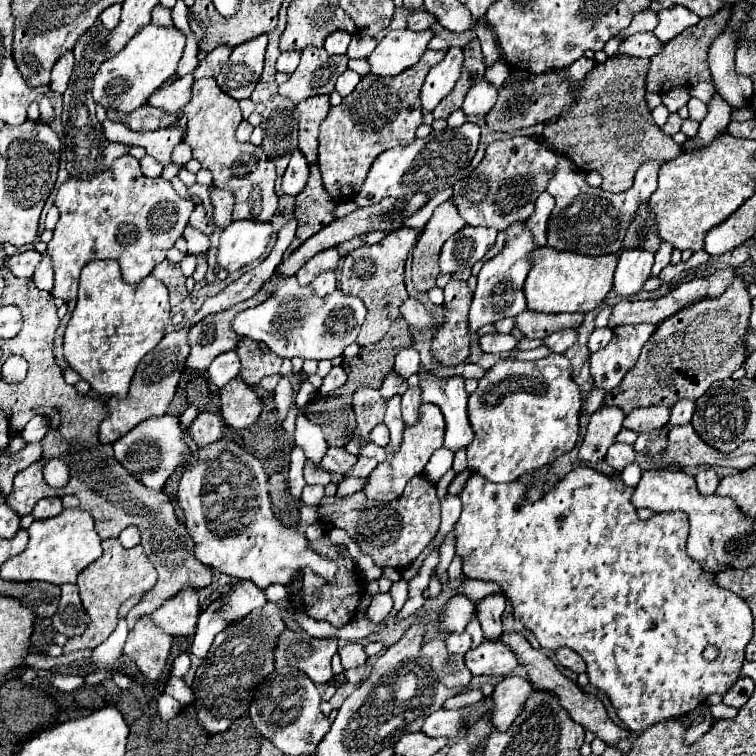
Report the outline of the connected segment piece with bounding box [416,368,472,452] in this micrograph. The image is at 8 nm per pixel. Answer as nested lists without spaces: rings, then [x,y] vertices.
[[[418,370],[418,380],[422,388],[422,402],[436,404],[446,420],[444,446],[452,452],[466,448],[472,442],[472,426],[468,420],[468,392],[464,390],[462,376],[438,378],[434,372]]]

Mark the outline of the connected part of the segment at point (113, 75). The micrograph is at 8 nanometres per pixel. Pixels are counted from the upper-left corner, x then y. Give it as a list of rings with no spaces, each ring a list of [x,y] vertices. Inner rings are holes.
[[[150,24],[148,28],[142,28],[120,52],[104,60],[102,66],[98,68],[92,88],[92,96],[96,104],[102,104],[104,108],[120,110],[124,114],[144,106],[150,94],[174,76],[184,44],[186,44],[184,34],[174,26],[162,28]]]

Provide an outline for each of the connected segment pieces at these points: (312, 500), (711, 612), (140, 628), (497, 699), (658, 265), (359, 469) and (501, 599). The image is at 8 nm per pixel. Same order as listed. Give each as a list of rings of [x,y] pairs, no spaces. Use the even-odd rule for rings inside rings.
[[[306,486],[300,500],[308,506],[318,506],[322,498],[324,498],[324,486]]]
[[[588,466],[574,468],[570,474],[564,476],[564,480],[560,480],[548,494],[544,494],[536,502],[530,502],[526,498],[526,490],[528,490],[528,480],[522,480],[522,478],[518,478],[514,482],[506,482],[506,484],[490,482],[478,472],[474,472],[468,478],[462,492],[458,494],[460,500],[462,500],[462,514],[460,514],[460,520],[454,526],[456,554],[462,560],[462,570],[468,578],[476,578],[476,580],[484,580],[484,582],[496,582],[502,588],[502,592],[506,592],[508,598],[512,600],[514,618],[520,620],[524,624],[524,628],[530,630],[538,638],[542,648],[556,650],[556,648],[568,646],[576,654],[580,654],[582,660],[586,662],[586,674],[590,678],[590,684],[600,688],[602,692],[606,692],[612,706],[616,708],[618,718],[632,732],[640,734],[660,720],[670,720],[670,718],[684,716],[684,714],[692,712],[694,708],[698,708],[706,700],[706,696],[724,694],[736,682],[740,666],[744,662],[744,648],[752,638],[752,614],[750,614],[748,604],[742,598],[738,598],[730,590],[718,588],[712,580],[712,574],[702,576],[700,566],[686,556],[688,518],[686,518],[684,512],[660,512],[660,514],[654,514],[648,520],[640,520],[636,516],[636,508],[630,504],[632,488],[628,488],[620,478],[608,478],[608,476],[604,476],[598,470],[588,468]],[[708,644],[720,648],[720,654],[714,662],[706,662],[702,658],[702,650]]]
[[[142,618],[130,630],[128,640],[124,644],[124,654],[136,662],[140,672],[150,682],[156,682],[166,666],[170,648],[172,636],[156,630],[152,618]]]
[[[506,676],[494,686],[492,692],[492,722],[498,730],[508,730],[520,706],[532,692],[532,684],[520,676]],[[526,684],[526,686],[524,686]]]
[[[660,242],[660,248],[658,248],[658,252],[656,252],[656,262],[654,262],[654,268],[652,268],[652,276],[660,274],[660,270],[670,264],[672,250],[674,250],[674,248],[672,248],[670,242]]]
[[[360,458],[360,460],[352,466],[352,470],[348,470],[344,476],[346,476],[346,478],[348,478],[348,476],[354,476],[354,478],[368,476],[368,474],[374,470],[374,466],[376,466],[376,460],[370,460],[370,458]]]
[[[494,594],[494,596],[486,596],[478,602],[478,610],[480,610],[480,624],[482,624],[482,632],[484,632],[484,640],[488,642],[496,642],[502,636],[502,622],[500,616],[506,608],[506,596],[504,594]]]

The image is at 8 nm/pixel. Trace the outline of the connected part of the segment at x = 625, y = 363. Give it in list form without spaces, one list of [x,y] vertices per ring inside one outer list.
[[[654,324],[618,326],[608,346],[590,354],[590,376],[594,386],[604,392],[618,386],[626,372],[638,362],[640,350],[652,330],[656,330]]]

